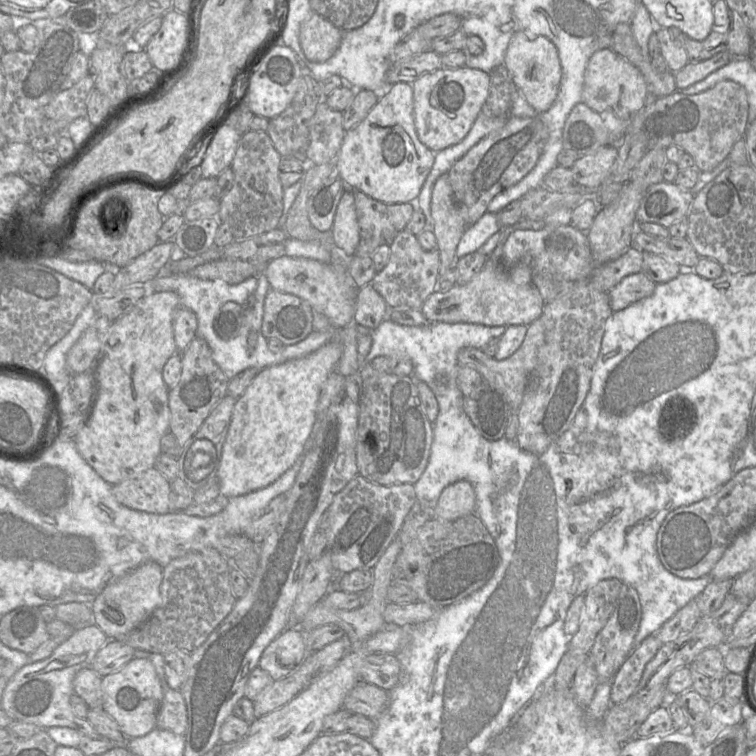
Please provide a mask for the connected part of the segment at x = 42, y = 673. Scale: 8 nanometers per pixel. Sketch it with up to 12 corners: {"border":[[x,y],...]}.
{"border":[[93,622],[11,677],[1,707],[42,729],[103,738],[73,713],[76,673],[108,640]]}

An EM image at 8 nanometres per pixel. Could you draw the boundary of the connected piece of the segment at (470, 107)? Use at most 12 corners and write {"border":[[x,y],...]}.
{"border":[[440,68],[411,85],[418,137],[438,152],[466,137],[490,75]]}

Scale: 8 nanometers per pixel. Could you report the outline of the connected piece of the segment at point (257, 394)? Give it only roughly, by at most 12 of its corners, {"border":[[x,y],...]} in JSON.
{"border":[[341,354],[259,370],[233,408],[221,497],[292,467]]}

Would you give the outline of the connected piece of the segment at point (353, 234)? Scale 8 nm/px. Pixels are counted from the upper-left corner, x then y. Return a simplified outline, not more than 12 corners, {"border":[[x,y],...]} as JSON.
{"border":[[346,187],[332,227],[338,248],[355,255],[361,241],[354,191]]}

